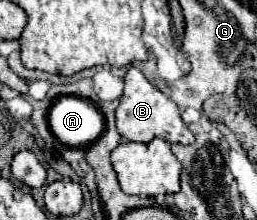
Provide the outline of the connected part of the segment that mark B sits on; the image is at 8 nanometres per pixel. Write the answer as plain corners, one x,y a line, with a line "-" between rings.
130,67
124,75
124,93
116,107
116,127
124,139
138,143
148,143
154,137
162,137
168,143
180,143
180,145
188,145
194,141
192,131
180,119
176,103
162,91
158,91
136,67

